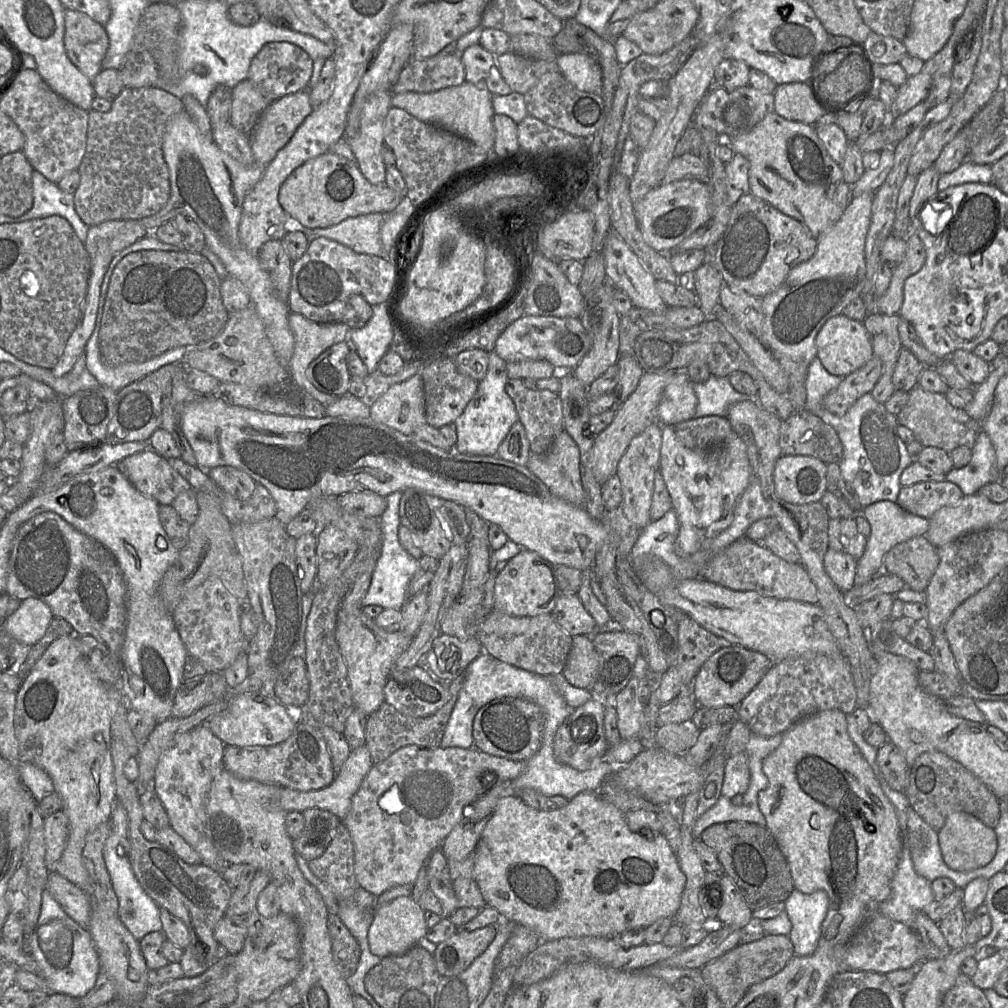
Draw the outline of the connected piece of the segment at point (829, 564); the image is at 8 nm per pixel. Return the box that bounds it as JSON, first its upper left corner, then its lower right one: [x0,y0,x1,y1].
[823,549,857,593]

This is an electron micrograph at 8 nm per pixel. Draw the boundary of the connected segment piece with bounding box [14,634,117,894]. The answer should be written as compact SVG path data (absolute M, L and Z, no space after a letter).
M76 634L55 640L24 677L17 692L15 707L15 734L22 761L34 764L52 779L55 792L63 803L69 819L69 838L55 873L89 894L89 877L82 862L87 834L98 825L111 820L117 801L114 766L111 754L111 717L108 709L107 685L90 669L86 659L75 645Z

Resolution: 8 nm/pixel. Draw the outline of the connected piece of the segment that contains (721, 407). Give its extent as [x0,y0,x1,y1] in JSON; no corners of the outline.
[693,375,757,418]

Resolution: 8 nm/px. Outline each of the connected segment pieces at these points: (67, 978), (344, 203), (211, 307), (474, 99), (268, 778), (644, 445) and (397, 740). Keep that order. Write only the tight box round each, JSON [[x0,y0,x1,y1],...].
[[24,889,100,999],[278,152,405,229],[99,250,229,366],[391,81,495,151],[224,720,335,791],[616,423,662,529],[365,674,464,764]]

